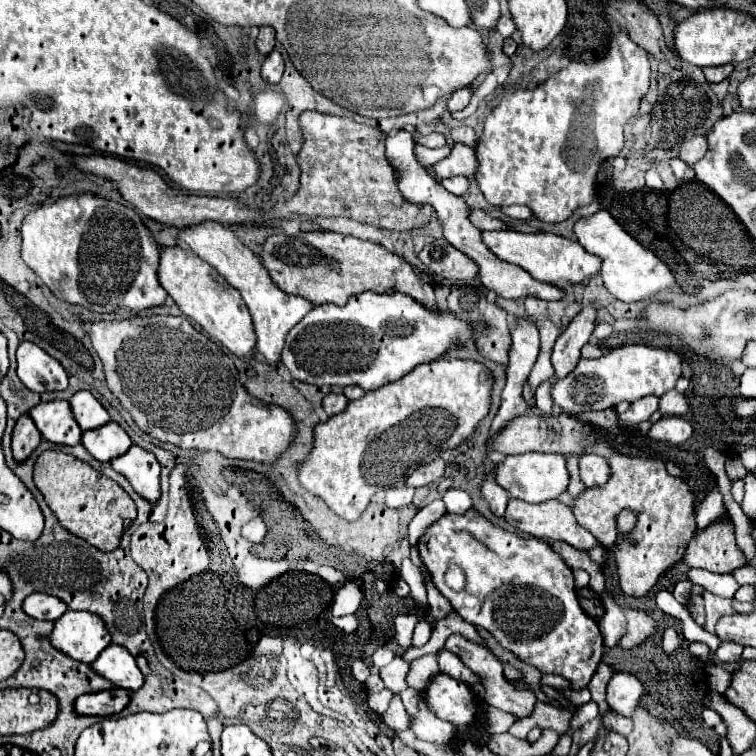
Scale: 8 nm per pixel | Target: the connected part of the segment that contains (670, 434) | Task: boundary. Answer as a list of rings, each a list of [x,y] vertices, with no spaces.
[[[662,417],[648,431],[648,439],[670,443],[670,445],[684,443],[690,435],[692,435],[692,425],[682,417]]]

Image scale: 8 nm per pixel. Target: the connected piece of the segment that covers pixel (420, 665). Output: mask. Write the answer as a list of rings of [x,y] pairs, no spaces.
[[[436,653],[424,655],[414,661],[412,661],[412,667],[410,667],[410,673],[406,677],[408,685],[416,691],[424,691],[428,681],[439,673],[438,661]]]

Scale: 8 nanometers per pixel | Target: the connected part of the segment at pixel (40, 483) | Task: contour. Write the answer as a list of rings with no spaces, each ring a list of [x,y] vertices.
[[[54,449],[44,451],[34,465],[34,483],[62,527],[76,537],[86,539],[100,551],[116,549],[126,525],[136,519],[136,505],[130,495],[116,481],[98,473],[74,455],[66,455]]]

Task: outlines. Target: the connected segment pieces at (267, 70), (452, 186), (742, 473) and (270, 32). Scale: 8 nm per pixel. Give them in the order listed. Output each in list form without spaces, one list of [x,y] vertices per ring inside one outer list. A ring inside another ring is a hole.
[[[274,49],[262,63],[262,77],[268,83],[278,83],[282,73],[284,73],[284,59],[282,59],[280,51]]]
[[[448,177],[442,181],[442,185],[444,189],[456,196],[466,195],[470,189],[470,181],[466,177]]]
[[[728,459],[726,463],[726,473],[730,479],[742,479],[746,477],[750,471],[740,463],[740,459]]]
[[[260,27],[260,33],[256,37],[256,49],[262,55],[268,55],[274,49],[274,29],[272,27]]]

